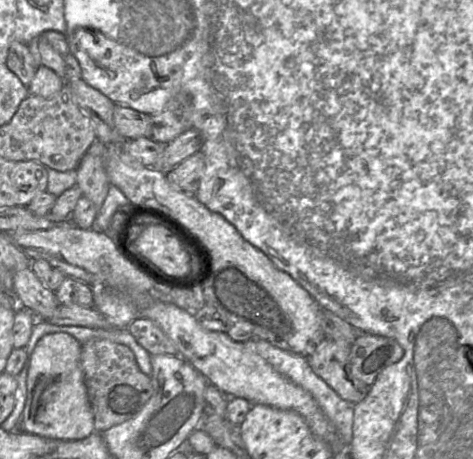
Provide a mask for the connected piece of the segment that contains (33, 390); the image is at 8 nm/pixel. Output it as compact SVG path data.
M68 333L44 335L31 356L26 379L27 399L17 431L63 441L84 439L95 432L81 364L81 346Z

